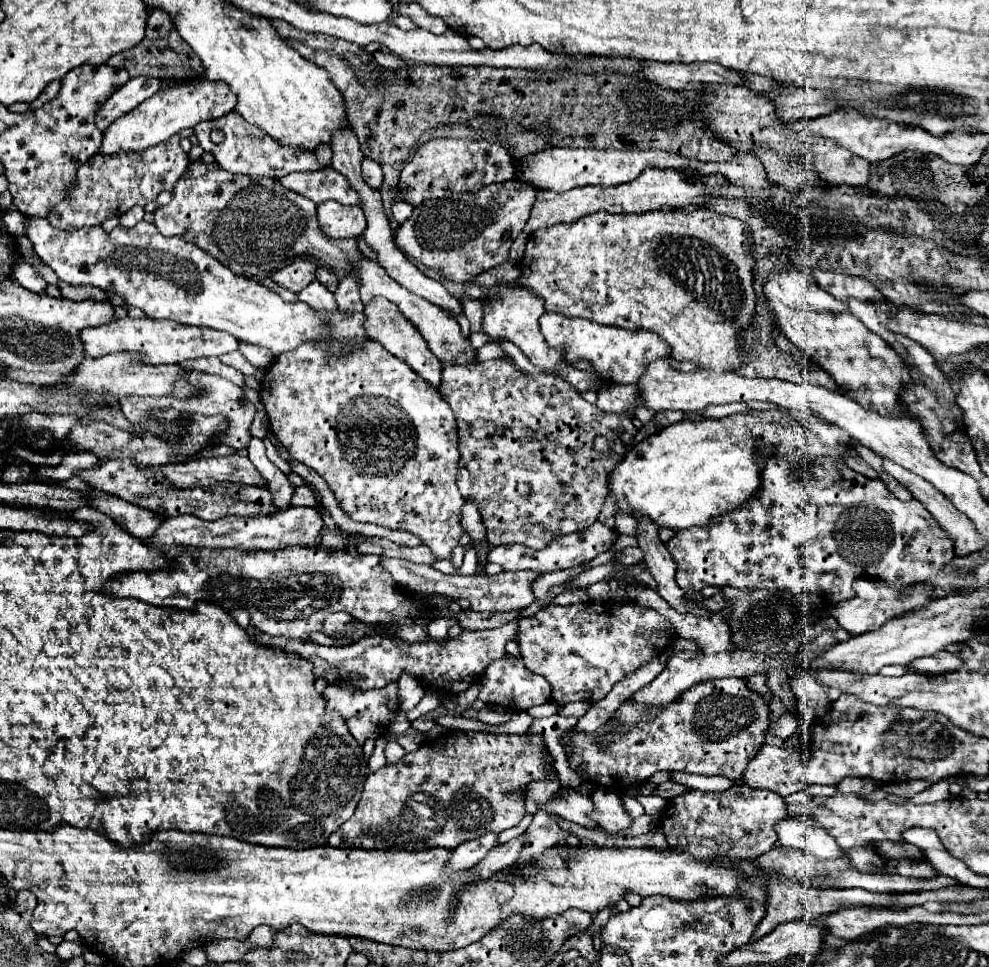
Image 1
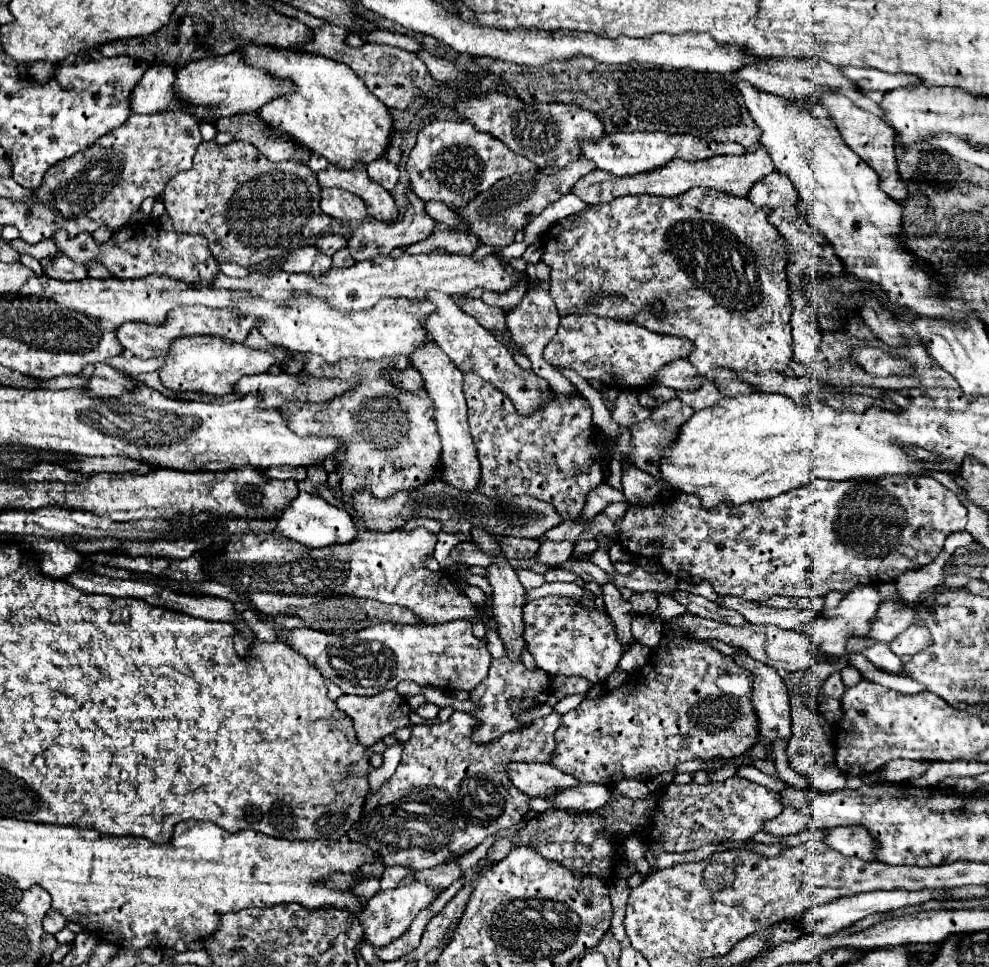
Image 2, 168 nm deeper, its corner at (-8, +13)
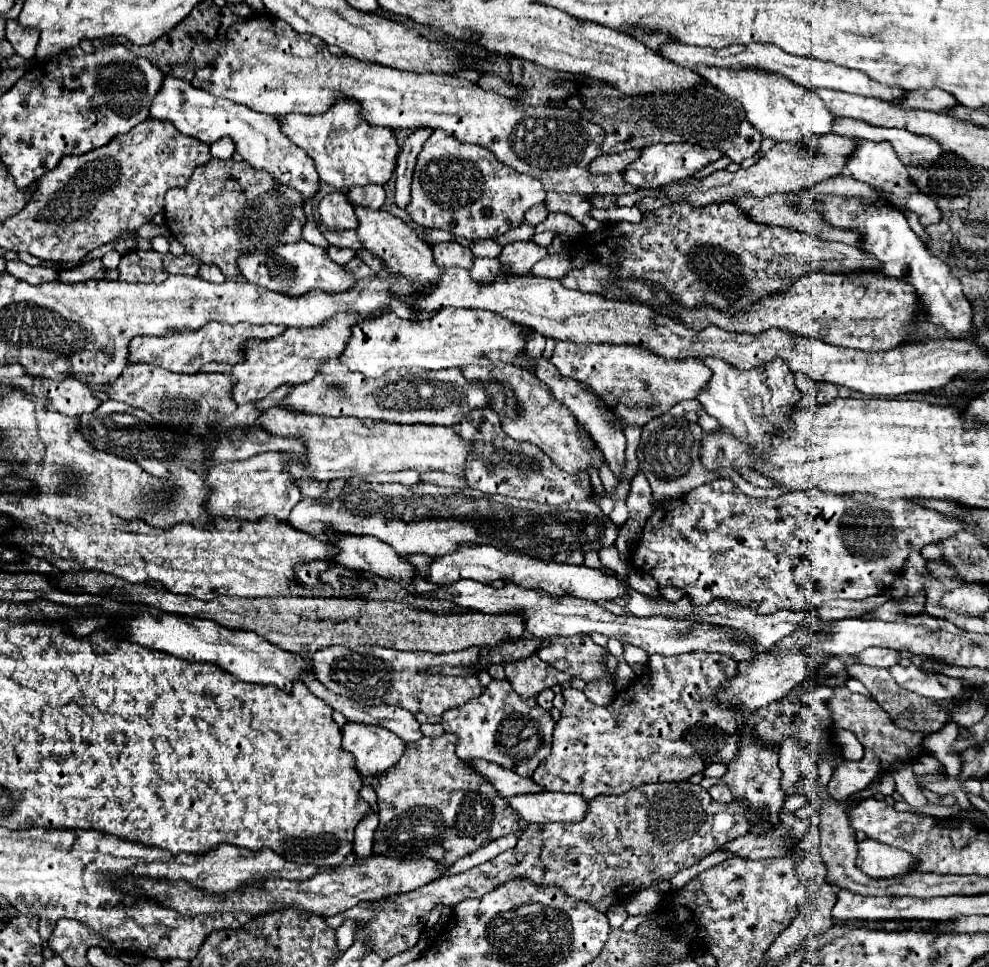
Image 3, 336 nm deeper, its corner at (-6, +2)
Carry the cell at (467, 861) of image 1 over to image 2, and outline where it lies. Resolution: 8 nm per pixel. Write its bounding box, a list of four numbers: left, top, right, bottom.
[358,880,436,948]

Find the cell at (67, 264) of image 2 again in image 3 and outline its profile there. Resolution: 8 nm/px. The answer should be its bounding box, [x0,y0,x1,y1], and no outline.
[6,261,60,285]

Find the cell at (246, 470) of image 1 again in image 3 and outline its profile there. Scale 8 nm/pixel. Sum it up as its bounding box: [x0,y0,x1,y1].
[296,479,326,497]

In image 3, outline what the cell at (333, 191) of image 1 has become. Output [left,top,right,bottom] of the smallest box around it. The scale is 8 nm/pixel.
[354,205,440,283]

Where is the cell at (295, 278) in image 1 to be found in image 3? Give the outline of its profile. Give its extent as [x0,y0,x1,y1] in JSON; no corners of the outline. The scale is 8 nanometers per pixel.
[328,245,354,265]

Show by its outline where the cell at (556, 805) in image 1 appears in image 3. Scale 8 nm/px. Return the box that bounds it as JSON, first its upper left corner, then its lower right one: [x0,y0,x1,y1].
[470,759,546,797]

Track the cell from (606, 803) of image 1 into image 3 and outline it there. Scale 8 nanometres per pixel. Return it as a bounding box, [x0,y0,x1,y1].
[508,793,588,823]

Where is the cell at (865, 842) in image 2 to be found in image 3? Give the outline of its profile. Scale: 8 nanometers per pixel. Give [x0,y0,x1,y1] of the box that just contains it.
[858,839,912,877]

